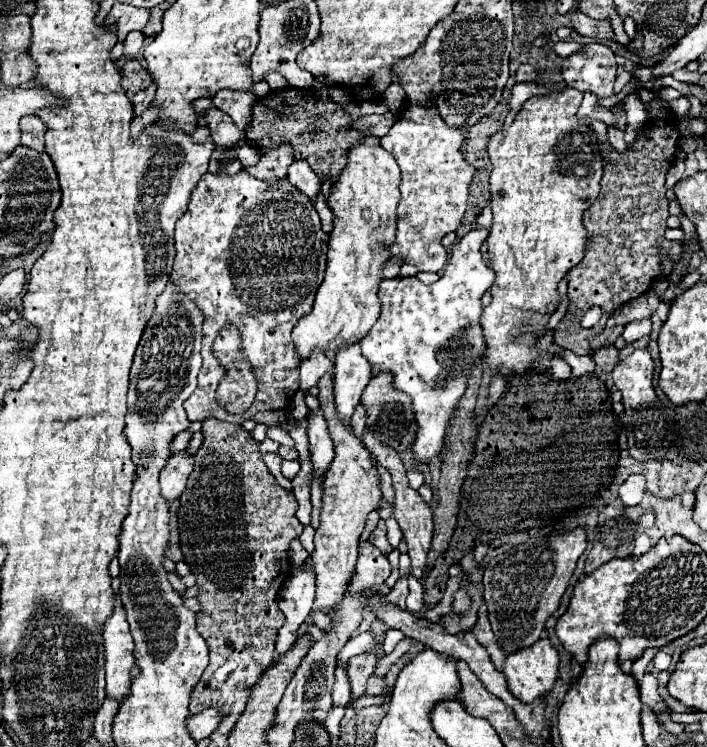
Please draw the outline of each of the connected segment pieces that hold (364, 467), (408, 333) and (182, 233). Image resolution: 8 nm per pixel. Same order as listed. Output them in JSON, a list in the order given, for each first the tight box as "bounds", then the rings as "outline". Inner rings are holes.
[{"bounds":[306,372,382,624],"outline":[[[332,372],[324,374],[318,382],[318,388],[320,388],[318,400],[320,400],[320,406],[328,420],[328,432],[332,436],[336,456],[324,476],[324,496],[322,496],[324,506],[322,506],[322,514],[320,514],[320,526],[314,536],[316,548],[310,556],[314,570],[316,570],[316,598],[314,598],[314,608],[306,620],[308,624],[314,624],[312,614],[316,610],[324,612],[324,614],[332,614],[334,608],[342,602],[344,592],[354,574],[354,566],[356,566],[356,558],[358,558],[358,540],[364,530],[366,516],[368,516],[368,512],[376,510],[378,502],[382,500],[382,494],[378,488],[378,476],[370,462],[370,452],[364,450],[364,444],[354,438],[350,426],[344,426],[344,424],[340,424],[340,420],[336,420],[332,384],[334,384]]]},{"bounds":[360,230,494,464],"outline":[[[470,230],[452,248],[454,252],[444,268],[442,278],[430,286],[424,286],[416,276],[382,280],[378,288],[378,298],[382,304],[380,318],[370,328],[368,336],[364,336],[364,340],[360,342],[362,354],[372,364],[372,368],[392,374],[392,388],[402,390],[412,398],[412,414],[418,430],[414,442],[410,444],[410,454],[418,464],[428,464],[432,458],[436,458],[442,452],[452,412],[466,392],[472,368],[486,354],[486,340],[480,326],[480,316],[482,316],[480,298],[494,282],[494,272],[482,262],[482,252],[480,252],[480,246],[484,244],[486,236],[488,230]]]},{"bounds":[170,172,328,424],"outline":[[[238,172],[232,178],[218,178],[214,174],[204,174],[192,192],[188,212],[176,224],[176,260],[170,274],[176,292],[188,296],[204,314],[202,322],[202,370],[198,374],[198,388],[184,402],[188,420],[218,418],[224,422],[242,424],[251,419],[251,410],[282,410],[288,406],[290,394],[298,390],[298,366],[300,356],[296,356],[290,332],[298,318],[312,310],[312,300],[322,284],[326,270],[326,246],[328,234],[322,232],[322,224],[314,202],[288,182],[280,180],[280,186],[272,186],[266,180],[258,180],[250,174]],[[224,326],[236,326],[242,338],[242,354],[250,362],[250,368],[258,382],[258,392],[252,406],[243,414],[224,412],[214,398],[218,382],[224,378],[226,368],[218,364],[212,354],[212,344]]]}]

